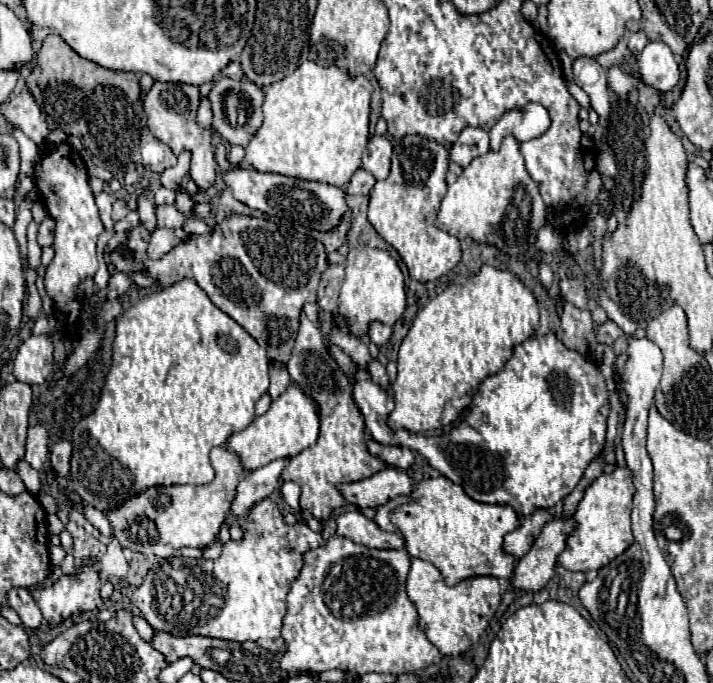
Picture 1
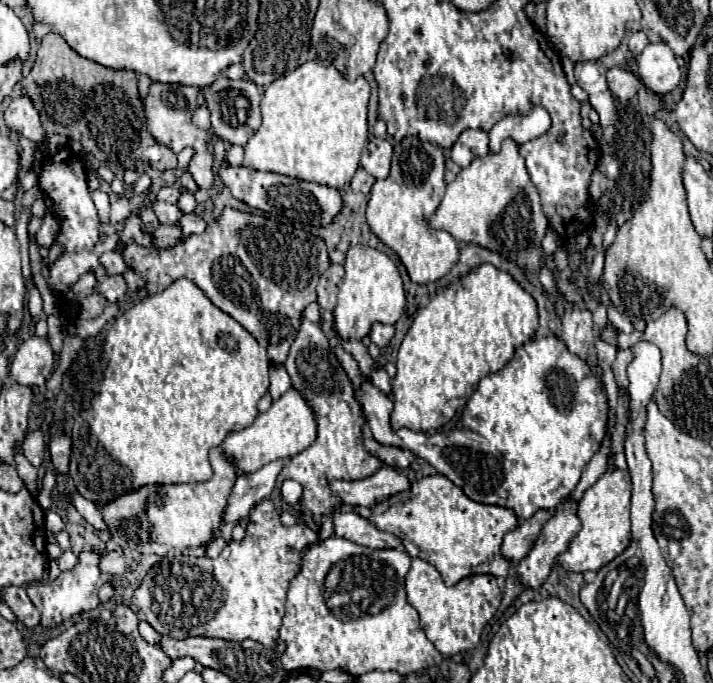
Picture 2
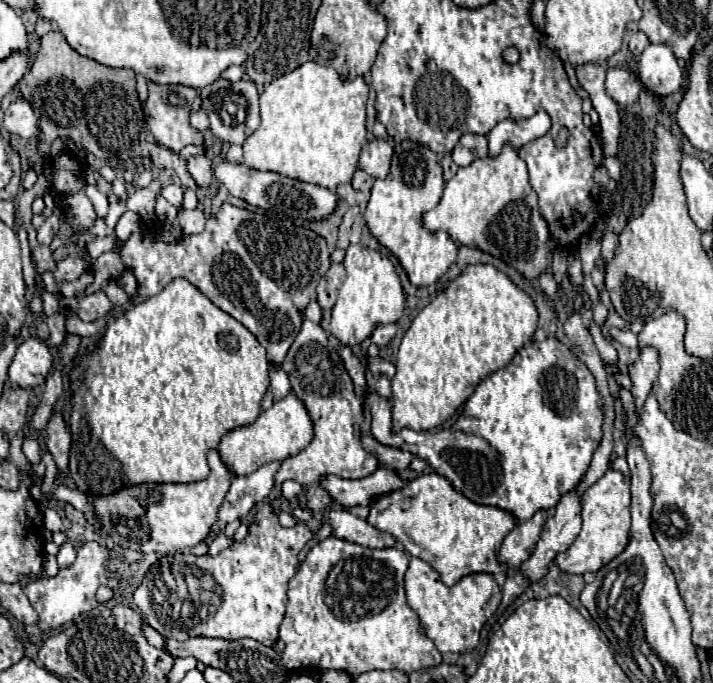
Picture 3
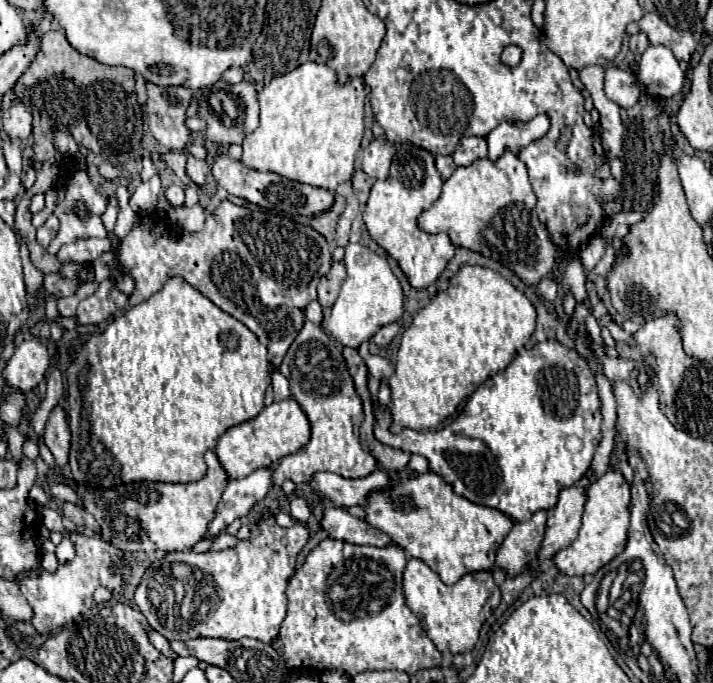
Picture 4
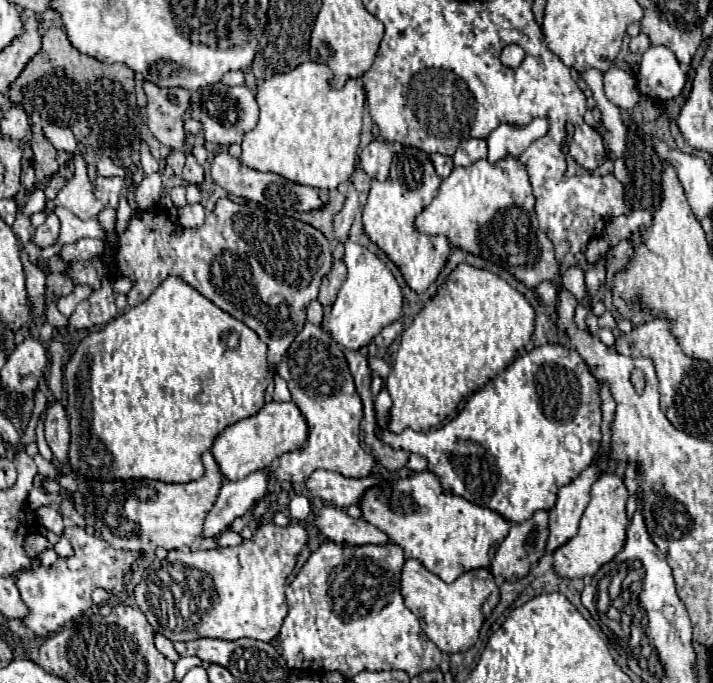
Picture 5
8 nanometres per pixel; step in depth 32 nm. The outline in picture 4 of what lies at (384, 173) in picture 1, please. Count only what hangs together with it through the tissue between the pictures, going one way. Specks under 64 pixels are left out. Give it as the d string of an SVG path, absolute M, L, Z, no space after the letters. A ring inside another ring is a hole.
M374 138L366 148L362 148L358 164L368 176L376 180L384 180L388 176L392 156L394 156L394 148L386 140Z

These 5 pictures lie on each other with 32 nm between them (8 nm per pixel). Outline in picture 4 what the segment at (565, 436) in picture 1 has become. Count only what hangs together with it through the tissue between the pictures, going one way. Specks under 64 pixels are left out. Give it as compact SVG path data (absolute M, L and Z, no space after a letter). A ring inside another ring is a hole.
M558 340L538 342L528 350L516 354L516 358L490 380L480 384L476 392L468 398L460 416L442 430L410 430L404 428L400 434L390 432L390 409L384 408L374 400L374 436L392 448L400 448L410 454L420 454L428 460L430 470L442 476L456 494L468 498L474 504L496 508L508 514L512 520L524 522L530 520L538 510L550 510L558 502L558 494L564 488L574 486L590 468L596 446L602 440L600 432L602 412L600 398L596 390L594 374L590 372L586 360L574 354L572 348L562 346ZM456 434L478 438L486 444L480 454L464 454L454 446Z

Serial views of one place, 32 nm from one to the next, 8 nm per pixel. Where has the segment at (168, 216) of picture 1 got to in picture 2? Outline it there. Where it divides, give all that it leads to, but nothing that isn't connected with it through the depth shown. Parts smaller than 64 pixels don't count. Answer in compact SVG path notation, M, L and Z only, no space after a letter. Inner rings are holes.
M154 202L154 212L156 212L156 216L158 216L158 222L160 224L166 224L166 226L176 226L178 224L178 220L180 220L180 210L178 210L178 206L174 206L174 204L168 204L168 202Z

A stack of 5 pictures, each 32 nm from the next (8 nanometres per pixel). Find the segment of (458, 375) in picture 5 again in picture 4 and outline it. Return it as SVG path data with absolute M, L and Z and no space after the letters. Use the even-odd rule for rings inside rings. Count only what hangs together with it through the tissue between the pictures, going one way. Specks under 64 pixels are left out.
M470 264L462 266L460 272L450 278L448 288L442 290L426 308L422 308L422 310L416 314L416 318L414 318L412 324L410 324L410 328L408 328L408 330L404 332L404 336L402 336L400 350L398 350L398 356L396 356L396 366L394 366L396 370L394 370L392 378L388 380L390 390L392 390L392 406L390 406L390 412L392 412L392 426L390 426L390 430L392 430L394 434L398 434L402 428L430 430L430 428L436 428L436 426L444 424L452 414L456 414L460 402L464 402L488 376L494 376L498 370L504 370L504 368L510 364L510 360L514 358L514 354L518 352L518 348L522 348L522 346L530 340L530 336L534 334L534 328L536 328L536 310L534 310L532 302L526 298L524 292L516 290L500 272L496 272L496 270L492 270L492 268L470 266Z

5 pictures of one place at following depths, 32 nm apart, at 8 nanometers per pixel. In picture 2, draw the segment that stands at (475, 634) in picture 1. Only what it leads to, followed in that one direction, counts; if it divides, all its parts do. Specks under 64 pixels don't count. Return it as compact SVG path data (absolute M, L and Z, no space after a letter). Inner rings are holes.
M412 558L412 566L406 576L406 592L408 592L408 602L420 614L422 630L444 656L456 656L474 650L484 626L494 616L502 600L502 592L494 576L488 574L468 576L460 580L456 586L448 588L440 572L432 564L420 558Z

